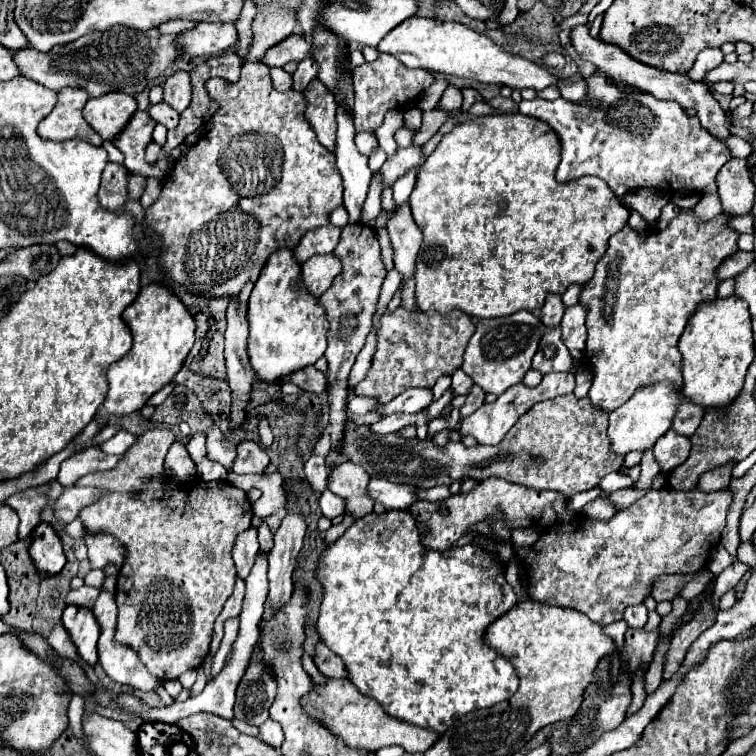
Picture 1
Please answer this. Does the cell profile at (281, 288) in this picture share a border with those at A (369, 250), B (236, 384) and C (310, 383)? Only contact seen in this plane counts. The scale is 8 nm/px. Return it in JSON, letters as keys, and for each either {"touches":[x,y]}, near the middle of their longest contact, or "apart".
{"A":{"touches":[327,322]},"B":{"touches":[246,344]},"C":{"touches":[296,370]}}

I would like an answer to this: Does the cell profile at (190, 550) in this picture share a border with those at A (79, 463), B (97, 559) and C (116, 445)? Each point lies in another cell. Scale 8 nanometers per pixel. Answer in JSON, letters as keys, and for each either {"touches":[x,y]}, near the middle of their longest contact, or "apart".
{"A":{"touches":[96,470]},"B":{"touches":[115,538]},"C":{"touches":[130,446]}}

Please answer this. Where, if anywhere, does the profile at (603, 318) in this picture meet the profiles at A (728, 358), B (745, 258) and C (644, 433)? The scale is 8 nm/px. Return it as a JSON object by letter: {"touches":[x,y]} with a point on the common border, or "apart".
{"A":{"touches":[679,339]},"B":{"touches":[722,262]},"C":{"touches":[643,387]}}

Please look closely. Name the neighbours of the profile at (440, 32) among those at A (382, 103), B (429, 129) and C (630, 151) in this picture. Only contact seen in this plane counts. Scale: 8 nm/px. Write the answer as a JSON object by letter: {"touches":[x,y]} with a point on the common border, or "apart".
{"A":{"touches":[406,66]},"B":"apart","C":{"touches":[571,101]}}

